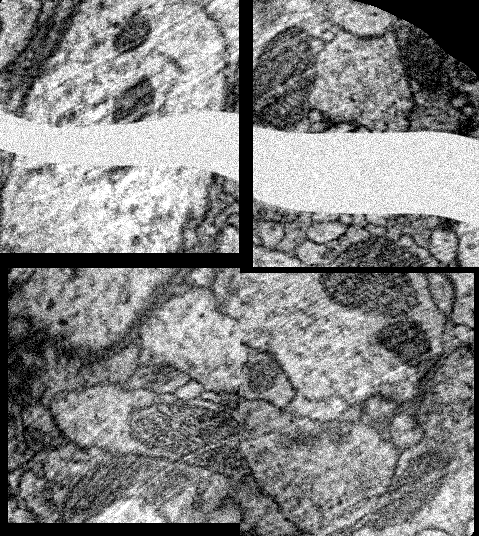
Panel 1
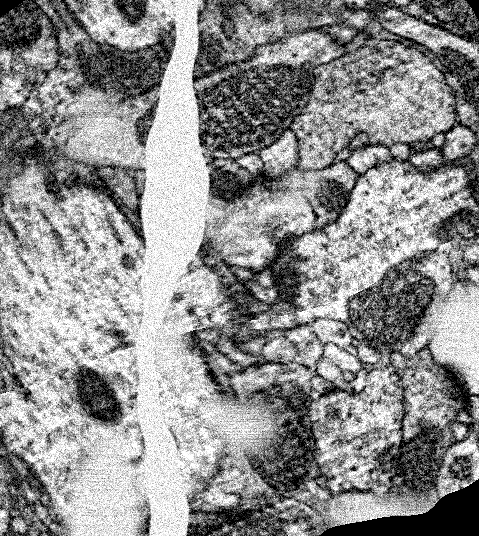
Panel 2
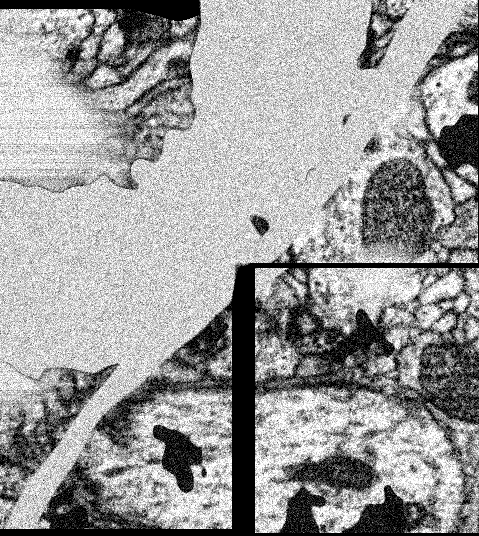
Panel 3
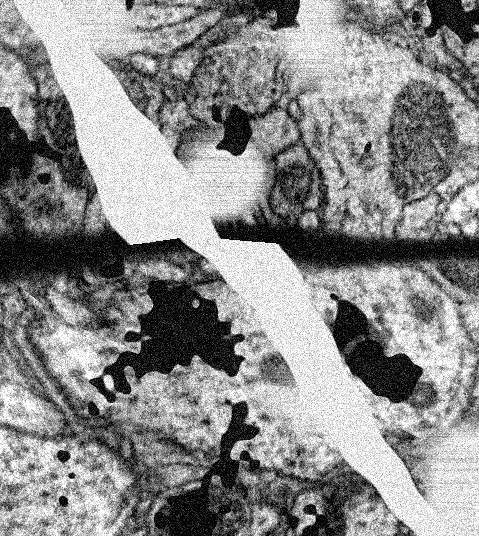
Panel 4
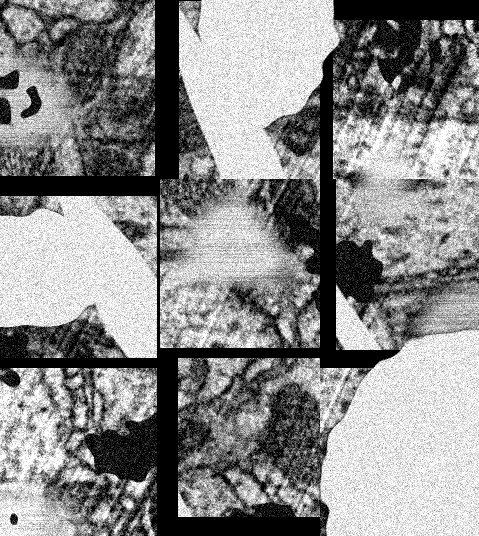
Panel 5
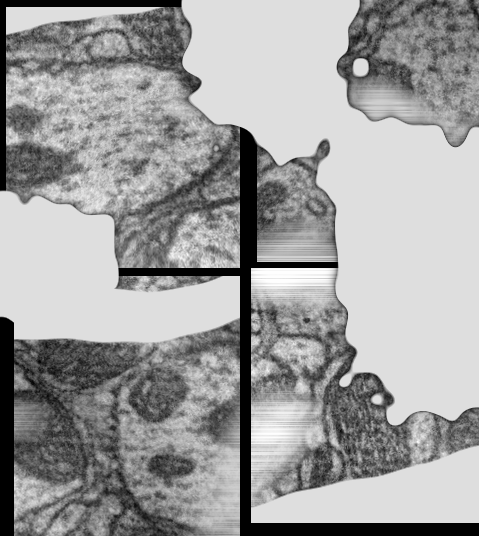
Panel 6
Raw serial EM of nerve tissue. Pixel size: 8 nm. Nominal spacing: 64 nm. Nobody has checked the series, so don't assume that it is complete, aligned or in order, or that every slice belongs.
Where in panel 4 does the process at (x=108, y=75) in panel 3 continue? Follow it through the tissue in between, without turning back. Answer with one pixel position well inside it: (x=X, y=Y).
(x=149, y=17)

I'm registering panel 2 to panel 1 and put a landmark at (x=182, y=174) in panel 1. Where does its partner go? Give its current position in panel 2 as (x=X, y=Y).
(x=177, y=388)

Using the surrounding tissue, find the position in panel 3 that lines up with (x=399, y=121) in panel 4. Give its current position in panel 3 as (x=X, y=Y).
(x=372, y=193)

